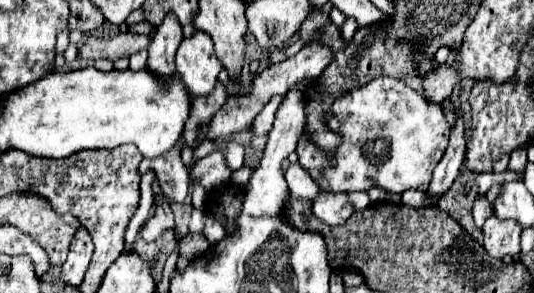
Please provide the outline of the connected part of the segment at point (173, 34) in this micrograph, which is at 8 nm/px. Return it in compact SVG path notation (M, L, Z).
M166 16L160 28L154 30L152 44L148 48L148 72L158 78L172 78L176 74L174 54L182 40L182 28L176 16Z

